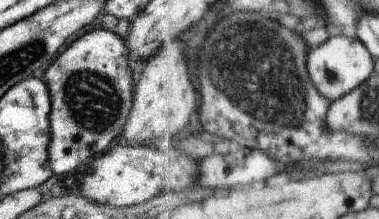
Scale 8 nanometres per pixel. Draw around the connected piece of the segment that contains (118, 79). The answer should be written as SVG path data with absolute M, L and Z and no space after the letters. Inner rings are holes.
M102 27L86 32L52 60L44 76L52 103L48 160L54 177L73 174L80 164L106 153L112 139L122 137L136 72L125 40Z

